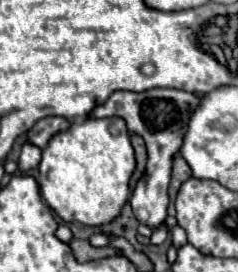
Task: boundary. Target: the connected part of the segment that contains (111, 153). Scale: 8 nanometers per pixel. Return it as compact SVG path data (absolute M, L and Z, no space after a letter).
M87 118L85 122L71 122L67 130L57 132L39 162L39 190L49 208L65 222L79 222L85 226L101 226L119 216L129 200L129 178L135 170L135 154L123 118Z

